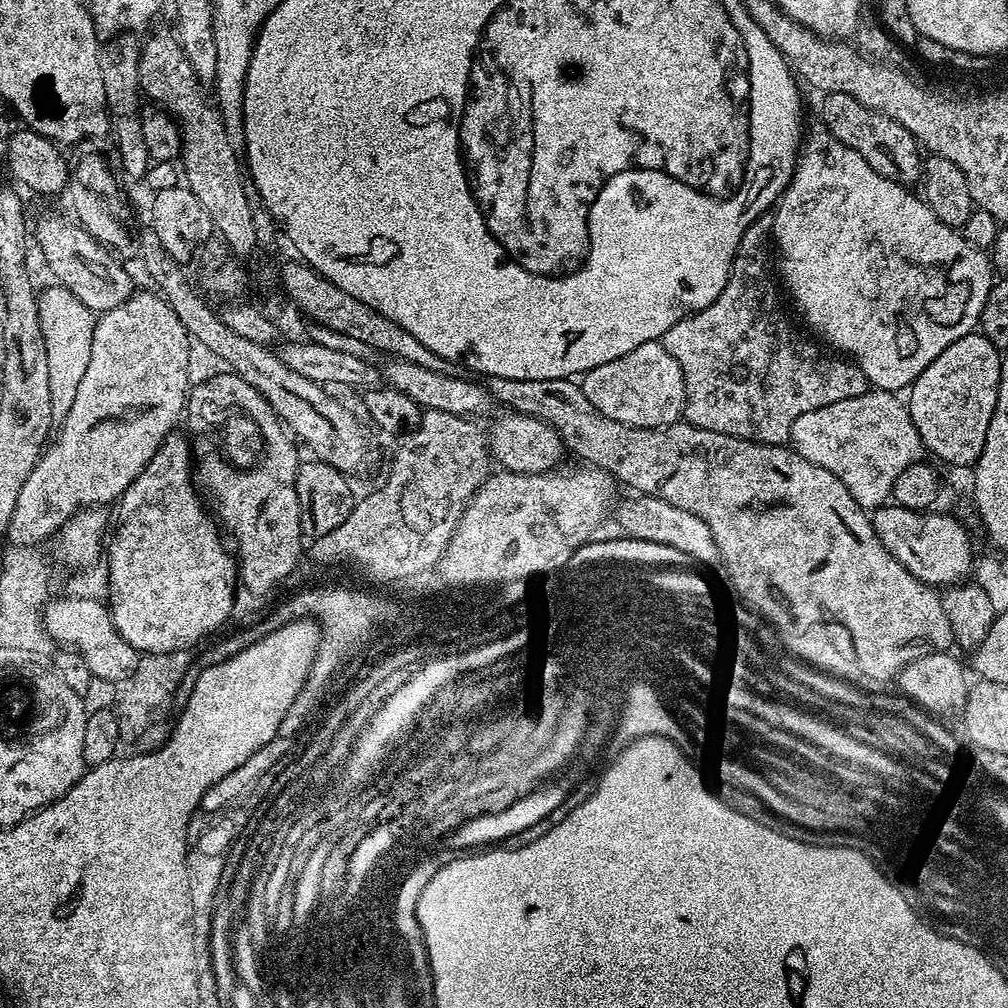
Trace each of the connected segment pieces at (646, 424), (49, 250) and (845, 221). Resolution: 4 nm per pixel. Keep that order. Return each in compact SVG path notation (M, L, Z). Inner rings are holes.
M651 340L630 354L622 354L622 358L614 358L614 362L602 362L602 366L594 366L594 370L583 373L582 387L586 398L590 398L590 406L598 410L606 418L614 418L614 422L622 422L635 428L663 428L666 424L675 424L684 415L686 402L686 382L682 378L682 366L670 358L660 340Z
M48 216L36 224L36 240L40 243L40 252L44 255L49 270L56 275L55 283L61 288L70 290L70 294L74 294L74 298L78 298L78 302L82 302L82 306L86 306L94 314L122 306L134 293L131 274L123 268L124 264L108 248L96 241L84 227L72 224L64 224L58 216Z
M816 118L809 128L807 125L792 178L779 197L772 216L772 238L778 253L778 272L779 275L780 272L784 275L784 284L788 287L797 310L804 315L805 322L821 336L819 339L829 349L857 364L869 385L882 392L899 393L907 389L916 381L918 374L922 374L922 370L926 370L926 366L930 366L930 362L934 362L934 358L938 358L938 354L942 354L942 350L950 346L950 342L958 342L958 338L977 331L982 306L986 306L986 298L994 283L994 269L989 253L966 242L957 229L946 226L936 217L931 206L917 193L916 196L897 180L888 180L875 172L860 152L850 150L850 146L838 142L838 138L834 138L834 134L830 134L830 130L824 125L823 119Z

